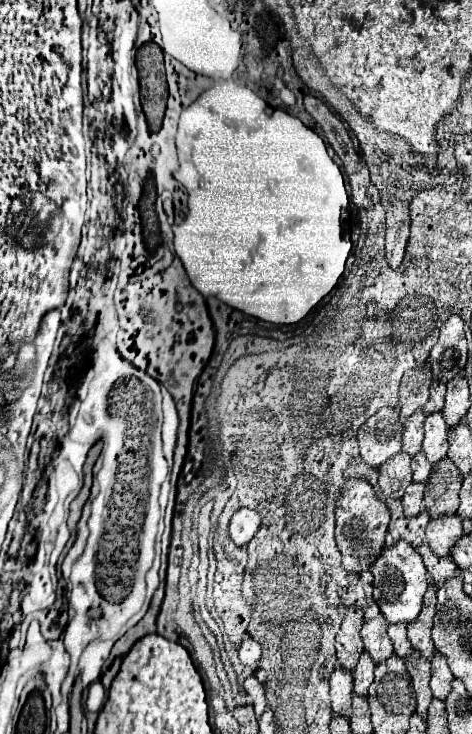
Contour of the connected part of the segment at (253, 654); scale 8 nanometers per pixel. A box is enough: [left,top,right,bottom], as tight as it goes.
[239,635,261,665]

